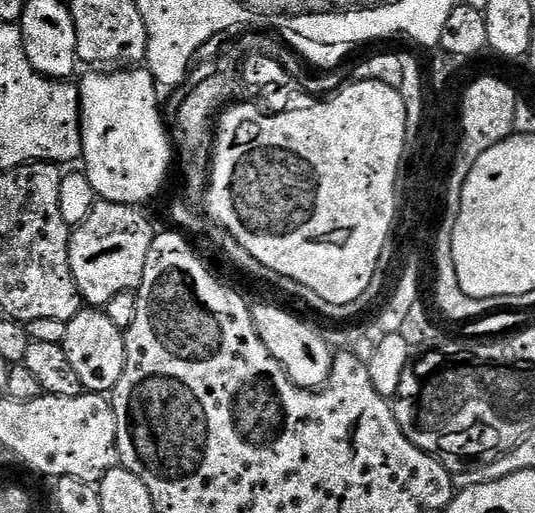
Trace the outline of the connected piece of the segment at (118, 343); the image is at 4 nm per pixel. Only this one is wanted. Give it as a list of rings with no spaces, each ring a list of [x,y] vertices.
[[[84,307],[67,323],[62,346],[65,354],[69,354],[69,362],[77,369],[77,378],[81,378],[86,391],[110,394],[117,382],[121,382],[121,374],[125,374],[127,337],[124,329],[113,324],[106,311]]]

